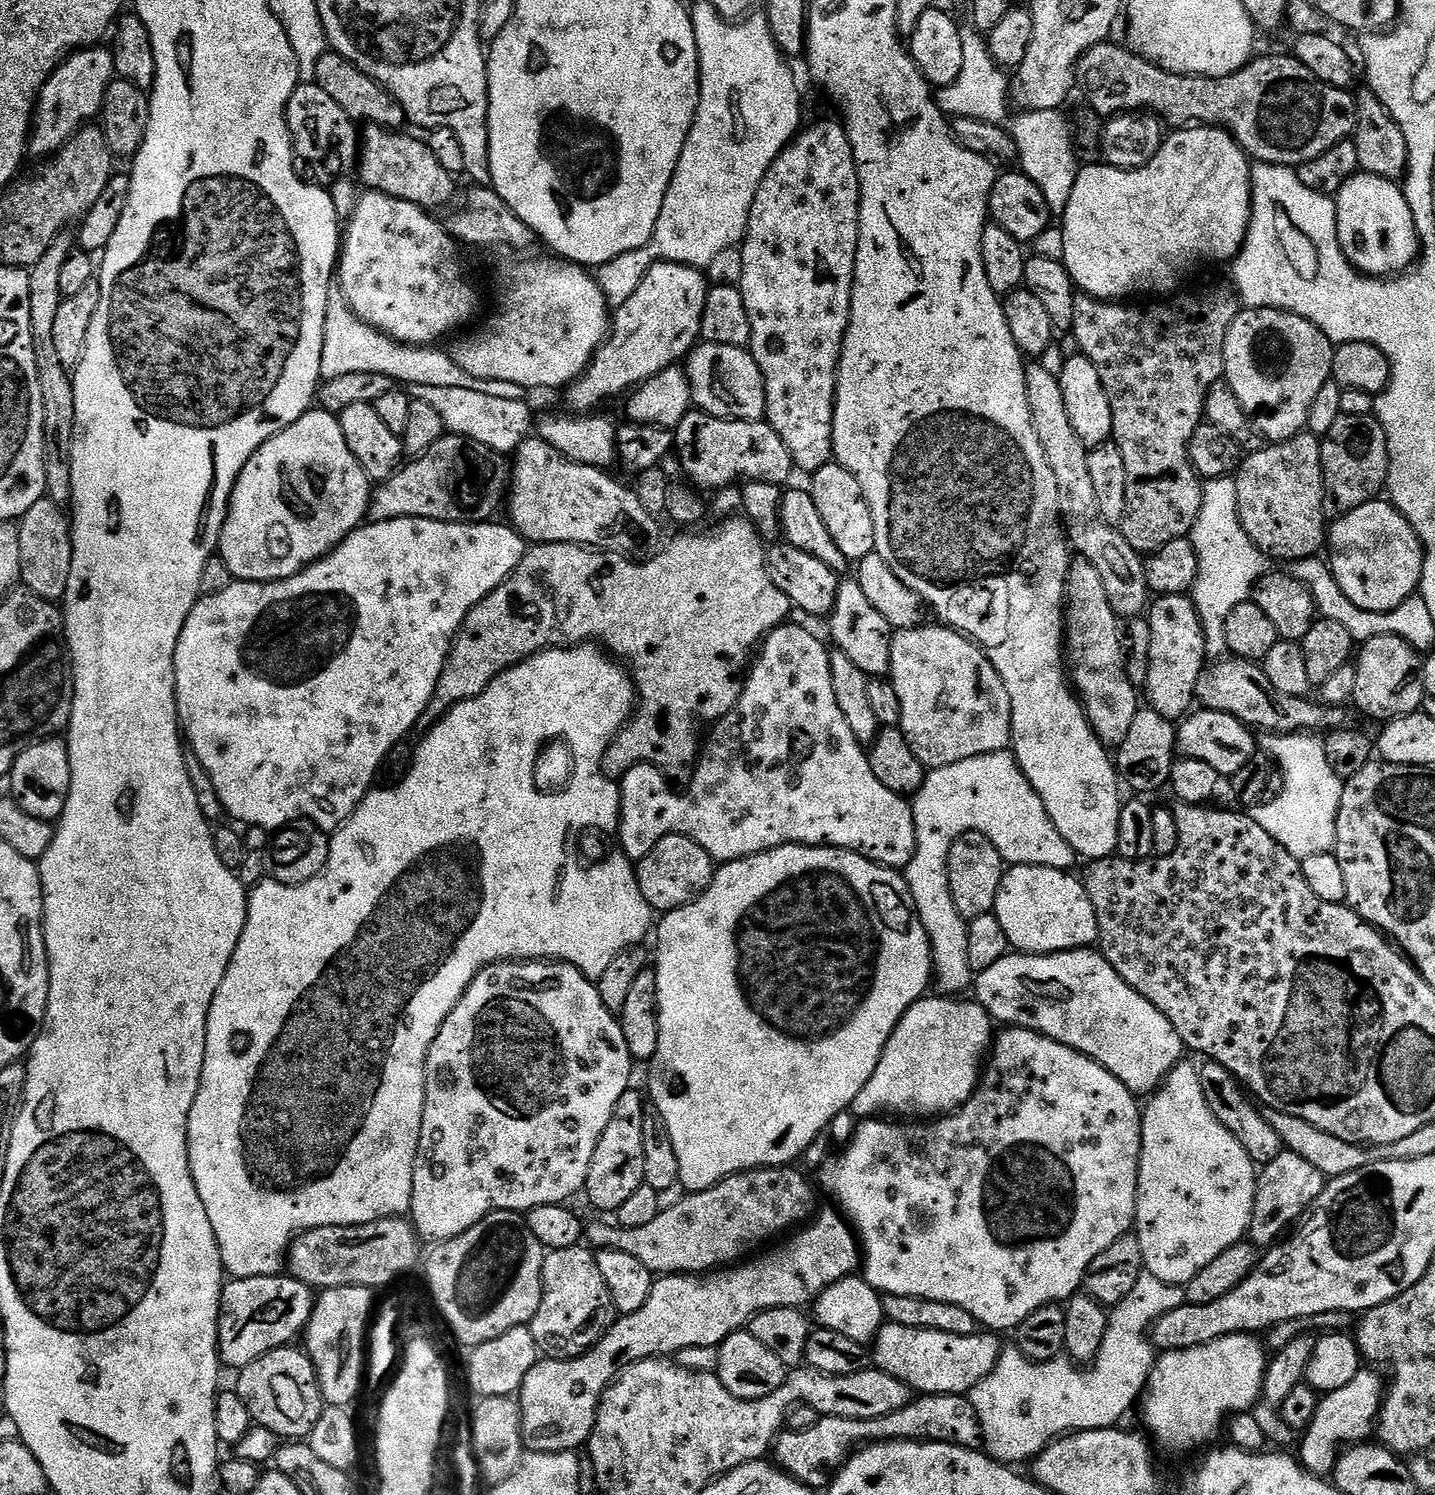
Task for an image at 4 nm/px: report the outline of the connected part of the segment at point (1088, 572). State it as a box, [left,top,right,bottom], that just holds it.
[1066,558,1142,750]

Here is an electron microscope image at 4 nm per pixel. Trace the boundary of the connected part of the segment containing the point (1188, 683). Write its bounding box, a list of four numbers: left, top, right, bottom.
[1142,594,1209,722]

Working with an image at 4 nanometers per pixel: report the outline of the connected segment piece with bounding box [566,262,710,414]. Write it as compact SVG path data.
M661 262L652 265L652 269L642 278L638 290L634 290L634 294L626 298L621 308L615 309L610 320L610 335L600 345L592 361L588 363L588 371L567 385L568 404L572 407L569 409L573 413L591 413L599 409L596 407L603 400L612 400L615 396L623 397L631 393L637 386L654 378L658 373L666 371L667 368L679 365L687 357L701 339L700 327L710 287L710 281L704 275L701 269L692 268L688 264Z

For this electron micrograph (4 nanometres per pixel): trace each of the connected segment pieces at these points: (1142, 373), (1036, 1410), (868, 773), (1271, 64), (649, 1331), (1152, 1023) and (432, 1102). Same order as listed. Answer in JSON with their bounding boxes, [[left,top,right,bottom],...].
[[1071,287,1242,554],[970,1271,1186,1466],[619,622,916,870],[1076,42,1358,168],[518,1207,862,1452],[972,948,1186,1098],[410,960,634,1242]]

